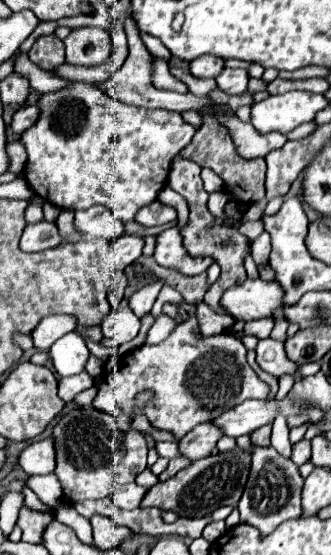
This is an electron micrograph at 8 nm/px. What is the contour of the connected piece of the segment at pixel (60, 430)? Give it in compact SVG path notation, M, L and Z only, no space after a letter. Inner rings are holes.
M76 406L70 412L62 414L58 424L52 430L54 436L54 448L56 448L56 470L64 492L64 502L80 502L80 500L98 500L112 494L112 488L116 482L126 484L134 482L134 478L146 468L146 438L142 432L132 428L132 420L136 414L122 414L122 418L114 418L104 410L96 410L92 406Z

